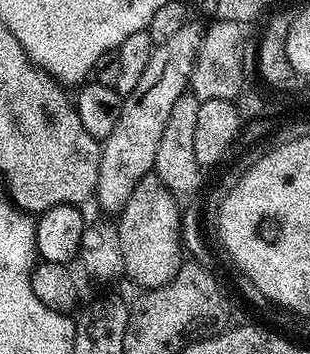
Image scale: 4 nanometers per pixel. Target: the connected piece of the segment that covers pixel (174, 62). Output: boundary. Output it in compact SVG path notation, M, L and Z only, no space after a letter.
M188 24L170 40L165 40L165 44L155 46L137 88L125 95L121 120L117 120L113 132L109 132L109 136L101 142L103 155L94 197L99 198L105 209L123 211L129 196L133 196L133 188L137 188L137 184L146 174L154 171L157 148L161 144L161 136L165 136L165 124L169 124L173 104L177 104L177 100L188 93L191 85L191 73L195 67L195 57L203 32L202 25Z

